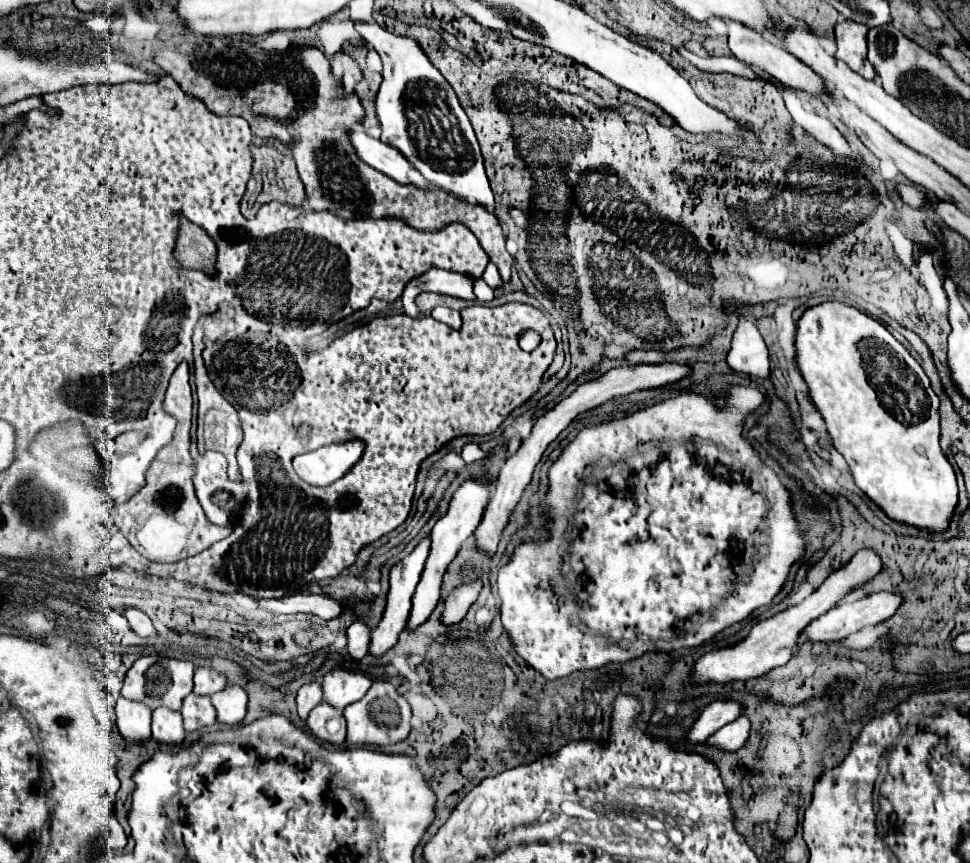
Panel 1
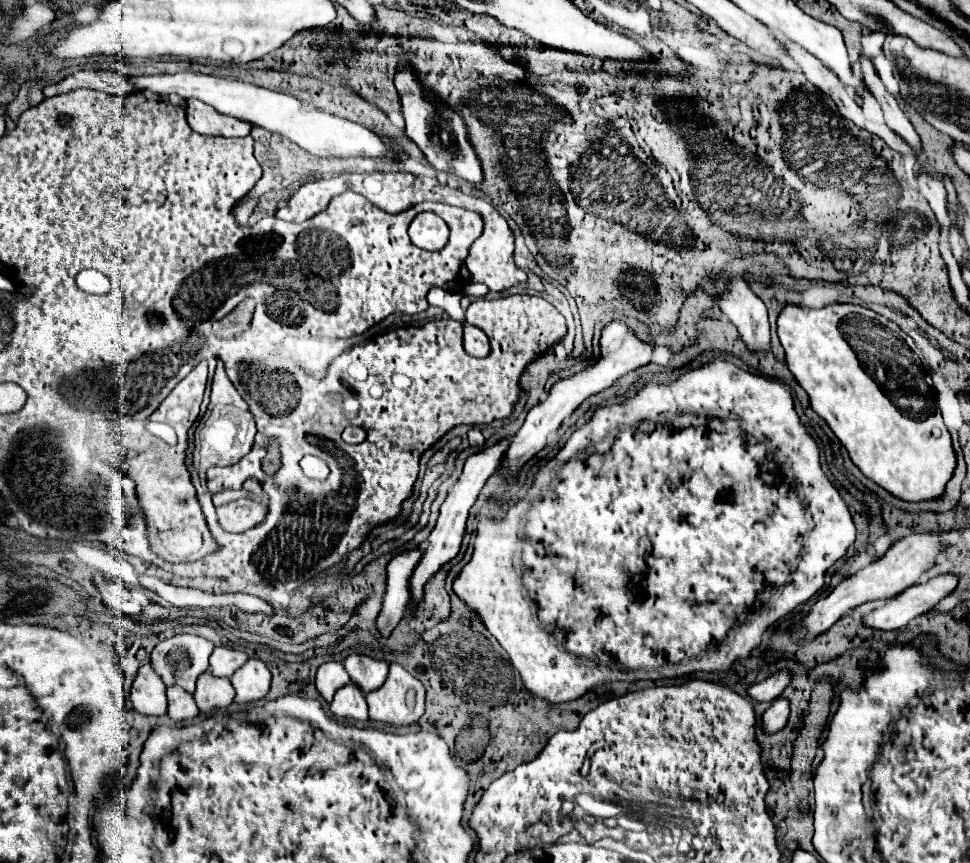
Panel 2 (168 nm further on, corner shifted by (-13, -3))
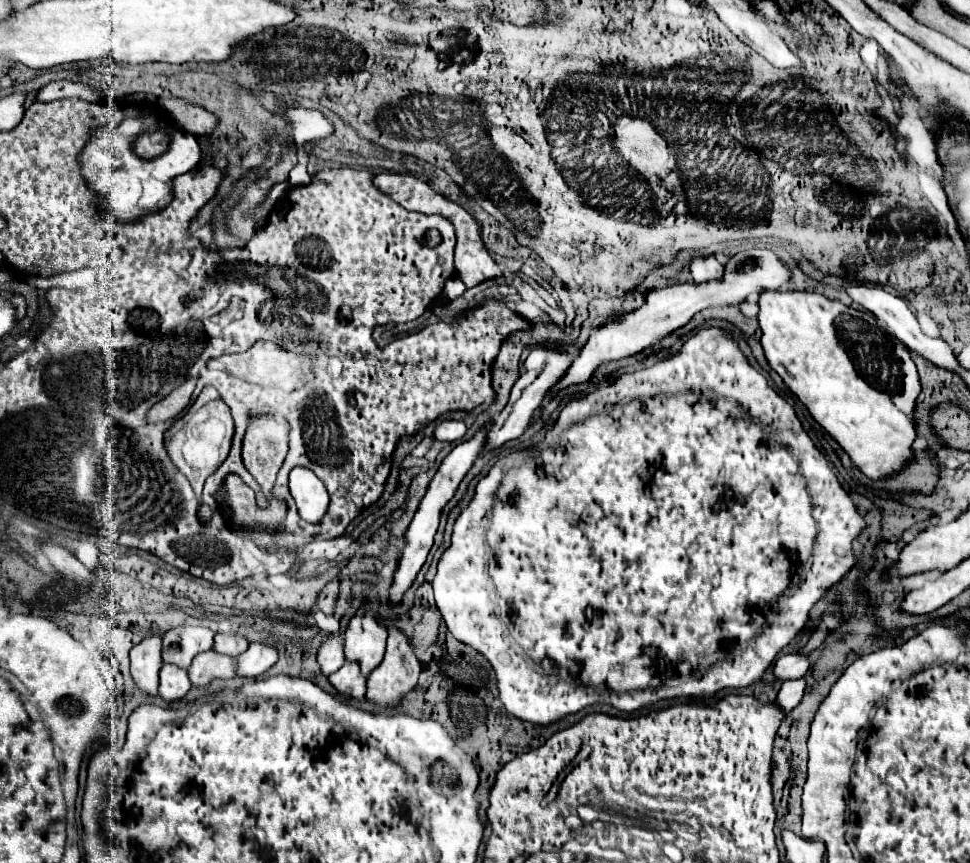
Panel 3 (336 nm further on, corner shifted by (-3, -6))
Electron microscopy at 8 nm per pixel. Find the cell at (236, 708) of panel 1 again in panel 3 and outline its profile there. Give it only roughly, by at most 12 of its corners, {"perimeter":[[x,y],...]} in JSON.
{"perimeter":[[249,643],[237,659],[237,673],[265,673],[279,659],[273,645]]}

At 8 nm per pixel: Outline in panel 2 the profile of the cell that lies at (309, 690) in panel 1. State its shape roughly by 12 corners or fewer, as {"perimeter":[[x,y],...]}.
{"perimeter":[[341,662],[317,670],[315,688],[325,702],[349,682]]}

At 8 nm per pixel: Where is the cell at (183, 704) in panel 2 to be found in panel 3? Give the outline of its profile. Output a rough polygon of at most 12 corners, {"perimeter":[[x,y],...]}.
{"perimeter":[[173,663],[161,667],[159,693],[177,701],[191,689],[189,671]]}

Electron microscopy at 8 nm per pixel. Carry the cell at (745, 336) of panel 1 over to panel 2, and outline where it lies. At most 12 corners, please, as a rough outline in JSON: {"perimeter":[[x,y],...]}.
{"perimeter":[[739,276],[719,308],[749,352],[771,350],[767,308]]}

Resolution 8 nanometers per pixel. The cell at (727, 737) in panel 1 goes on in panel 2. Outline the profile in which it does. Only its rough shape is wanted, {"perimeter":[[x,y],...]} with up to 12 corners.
{"perimeter":[[777,698],[761,716],[767,734],[779,732],[789,718],[789,702]]}

